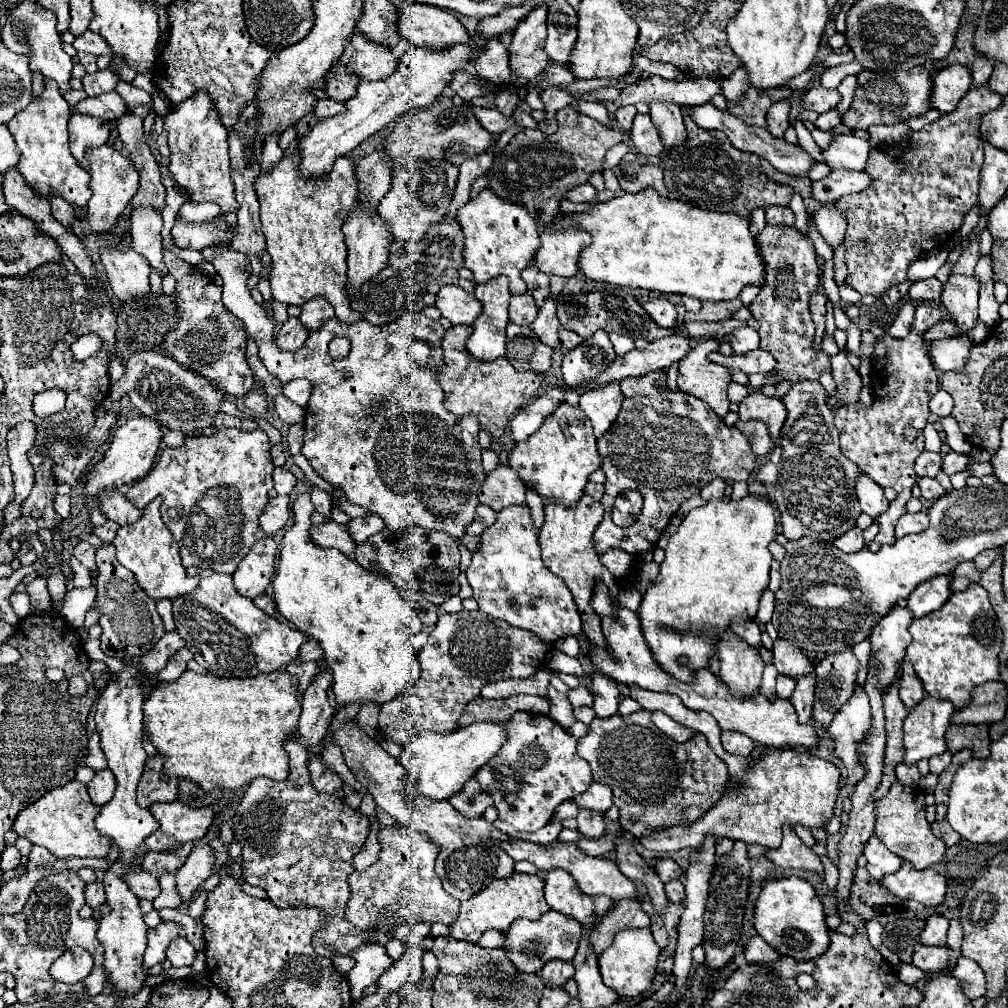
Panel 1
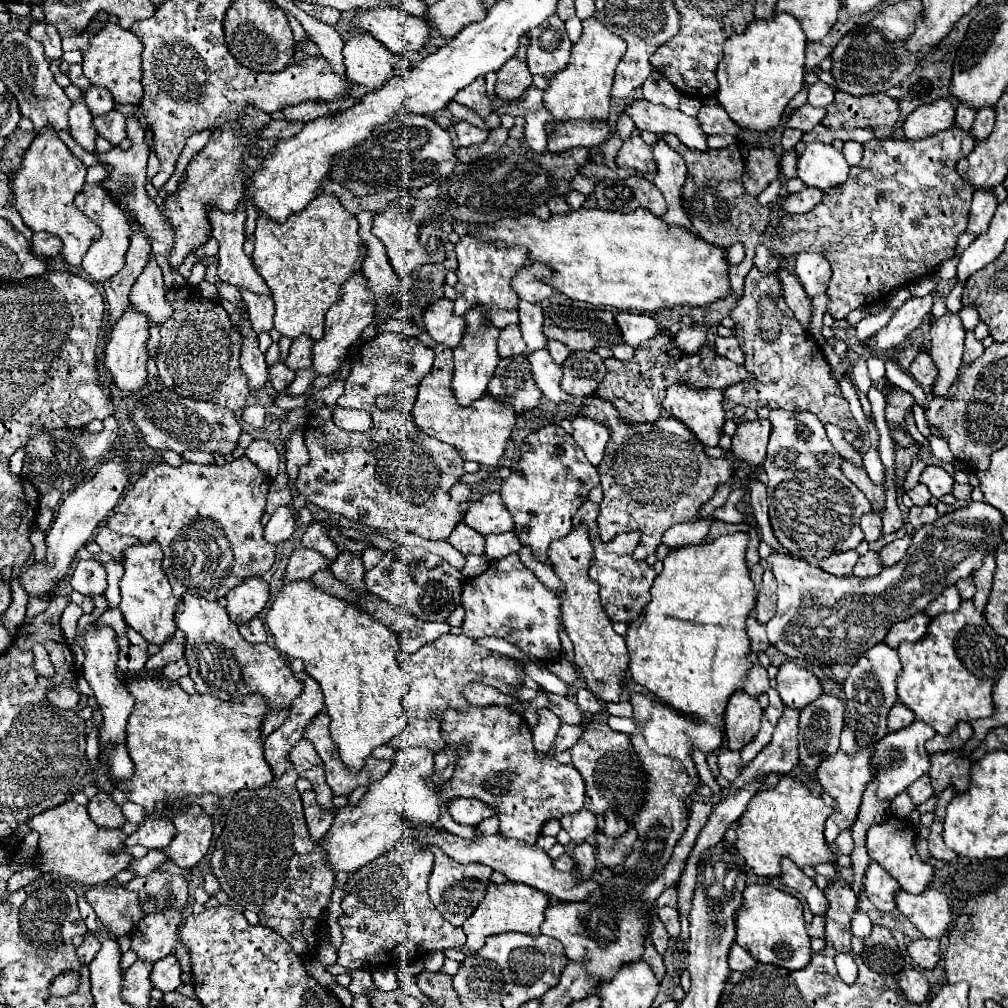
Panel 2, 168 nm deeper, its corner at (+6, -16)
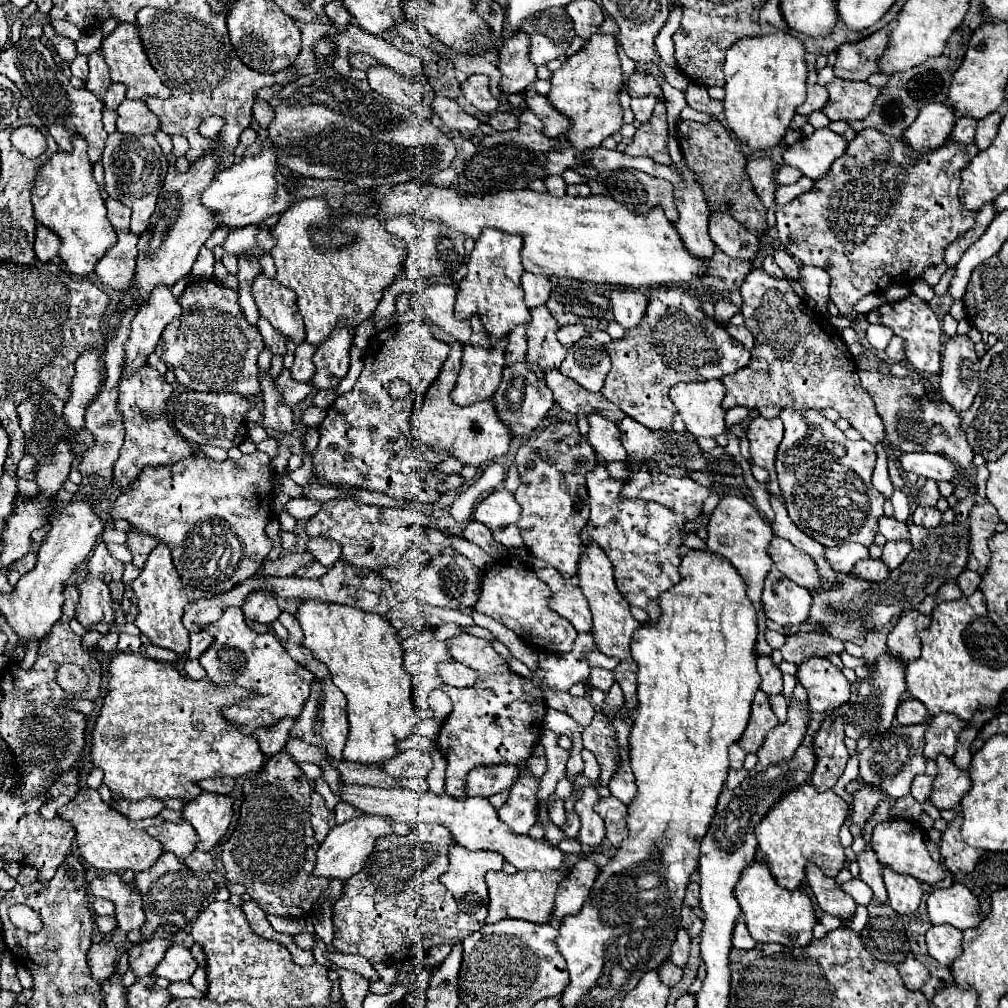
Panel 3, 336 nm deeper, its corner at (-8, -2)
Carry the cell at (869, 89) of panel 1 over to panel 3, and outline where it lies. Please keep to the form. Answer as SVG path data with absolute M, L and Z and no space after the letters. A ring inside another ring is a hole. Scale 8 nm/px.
M834 78L826 84L830 94L822 112L830 120L860 120L870 114L874 106L874 98L878 98L878 88L870 86L868 82L848 82L842 78Z

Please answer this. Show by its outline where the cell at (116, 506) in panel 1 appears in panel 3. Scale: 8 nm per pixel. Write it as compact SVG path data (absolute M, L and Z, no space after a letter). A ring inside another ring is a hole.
M128 530L128 542L126 542L126 546L130 548L130 552L132 552L132 556L134 556L132 562L134 562L138 568L144 566L148 554L150 554L158 544L160 544L160 542L158 542L156 538L150 538L150 536L144 536L144 534L134 534L134 530Z

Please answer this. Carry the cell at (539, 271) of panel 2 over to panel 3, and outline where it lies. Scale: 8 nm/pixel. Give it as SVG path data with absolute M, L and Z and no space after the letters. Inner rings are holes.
M524 272L522 274L522 288L524 288L524 304L528 308L534 308L534 306L542 306L552 290L552 284L546 276L536 276L536 274L530 274L530 272Z

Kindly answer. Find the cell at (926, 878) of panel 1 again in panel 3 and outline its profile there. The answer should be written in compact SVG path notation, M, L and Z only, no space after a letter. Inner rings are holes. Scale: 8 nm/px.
M958 882L928 894L928 914L932 924L950 924L958 930L976 928L982 922L978 898Z

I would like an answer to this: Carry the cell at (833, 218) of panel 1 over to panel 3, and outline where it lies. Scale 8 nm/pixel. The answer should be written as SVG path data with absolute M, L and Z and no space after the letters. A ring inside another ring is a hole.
M802 266L800 268L800 284L808 298L816 302L816 309L823 311L829 301L830 278L826 270L818 270L814 266Z

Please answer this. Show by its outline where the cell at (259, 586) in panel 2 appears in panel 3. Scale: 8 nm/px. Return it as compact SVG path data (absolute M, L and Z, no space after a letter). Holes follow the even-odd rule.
M250 594L250 598L246 600L246 606L242 608L242 612L248 620L270 626L278 618L280 608L278 608L278 602L272 594Z

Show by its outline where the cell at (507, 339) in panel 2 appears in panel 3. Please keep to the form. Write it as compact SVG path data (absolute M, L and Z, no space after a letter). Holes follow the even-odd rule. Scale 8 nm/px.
M516 326L508 336L506 346L506 366L522 362L526 358L526 332L524 326Z

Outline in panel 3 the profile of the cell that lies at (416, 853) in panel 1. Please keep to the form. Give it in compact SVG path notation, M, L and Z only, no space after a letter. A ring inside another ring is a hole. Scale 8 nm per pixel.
M420 824L412 828L406 836L378 838L364 868L344 884L340 898L332 906L334 950L342 954L360 954L372 964L398 962L408 958L420 958L438 944L462 944L466 936L476 932L480 924L462 910L458 910L452 894L438 880L448 870L448 848L452 844L454 838L450 830L438 824Z

